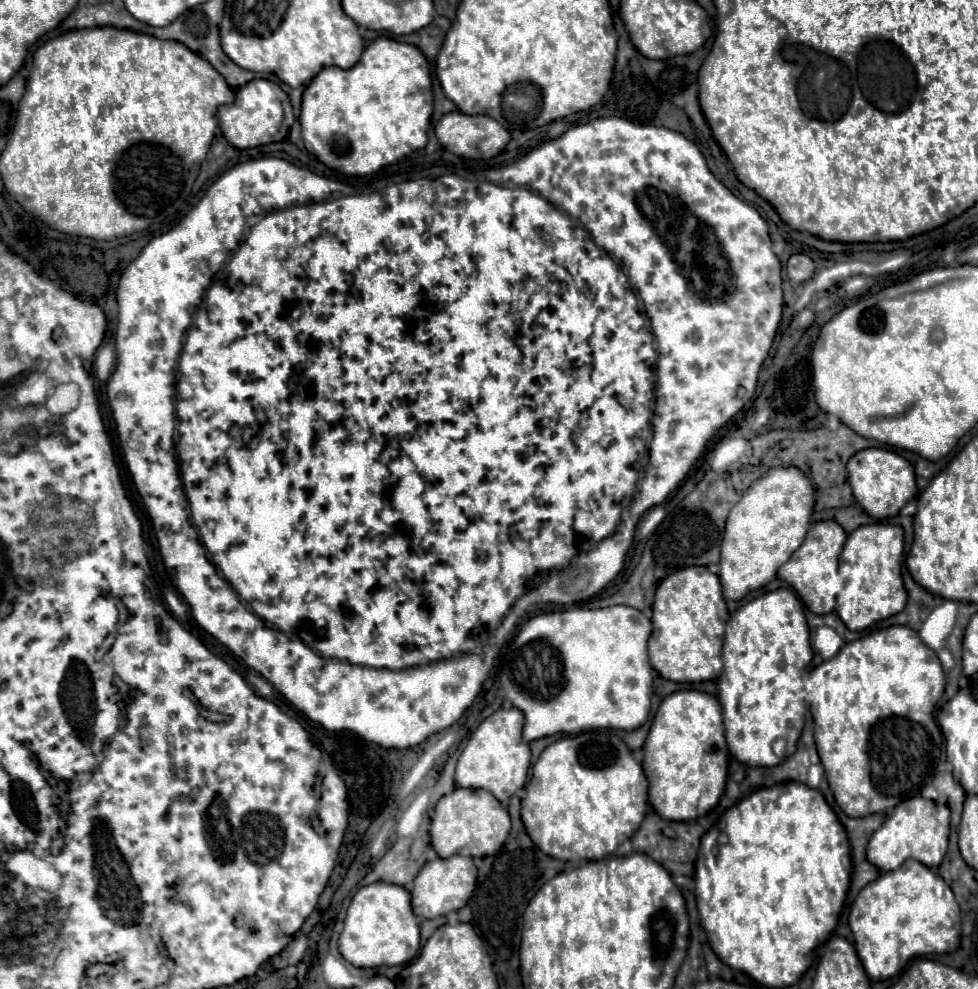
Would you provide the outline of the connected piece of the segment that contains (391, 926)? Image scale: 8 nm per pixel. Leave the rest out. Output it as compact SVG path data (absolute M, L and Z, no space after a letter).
M388 882L362 886L346 912L344 930L338 938L338 950L350 964L358 968L398 966L410 962L420 950L420 926L410 908L410 892Z

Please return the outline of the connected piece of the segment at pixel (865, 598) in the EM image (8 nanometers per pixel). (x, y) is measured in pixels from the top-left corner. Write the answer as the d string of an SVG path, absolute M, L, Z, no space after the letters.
M866 524L847 535L836 572L836 612L848 630L864 630L886 620L906 606L906 590L902 582L904 536L900 526Z

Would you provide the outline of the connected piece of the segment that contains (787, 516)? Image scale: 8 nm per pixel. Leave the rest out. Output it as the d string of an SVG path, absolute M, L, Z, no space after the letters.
M772 468L766 476L756 480L742 500L730 510L726 520L726 532L722 540L720 554L720 582L726 600L742 600L749 592L754 592L776 578L778 568L790 560L790 556L800 548L812 518L814 506L814 484L798 468Z

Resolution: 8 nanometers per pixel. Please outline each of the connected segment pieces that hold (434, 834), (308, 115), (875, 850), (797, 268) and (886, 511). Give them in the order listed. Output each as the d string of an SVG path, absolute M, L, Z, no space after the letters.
M456 788L438 800L432 816L430 838L432 848L440 858L450 858L454 854L462 856L492 856L498 852L510 832L508 810L486 790Z
M382 36L366 46L362 58L352 68L322 68L306 86L300 112L302 140L306 150L328 168L346 176L368 176L426 146L426 132L430 126L432 110L432 80L424 54L412 44Z
M922 796L900 802L888 820L876 830L868 842L868 860L878 870L888 872L902 866L904 860L914 858L928 868L938 868L946 850L948 850L948 832L950 832L950 810Z
M794 254L786 264L786 274L792 282L800 284L814 274L814 262L806 254Z
M866 448L854 454L848 462L848 482L856 502L864 508L864 512L878 520L896 516L900 508L906 502L914 500L918 494L912 464L904 460L900 454L886 448Z

